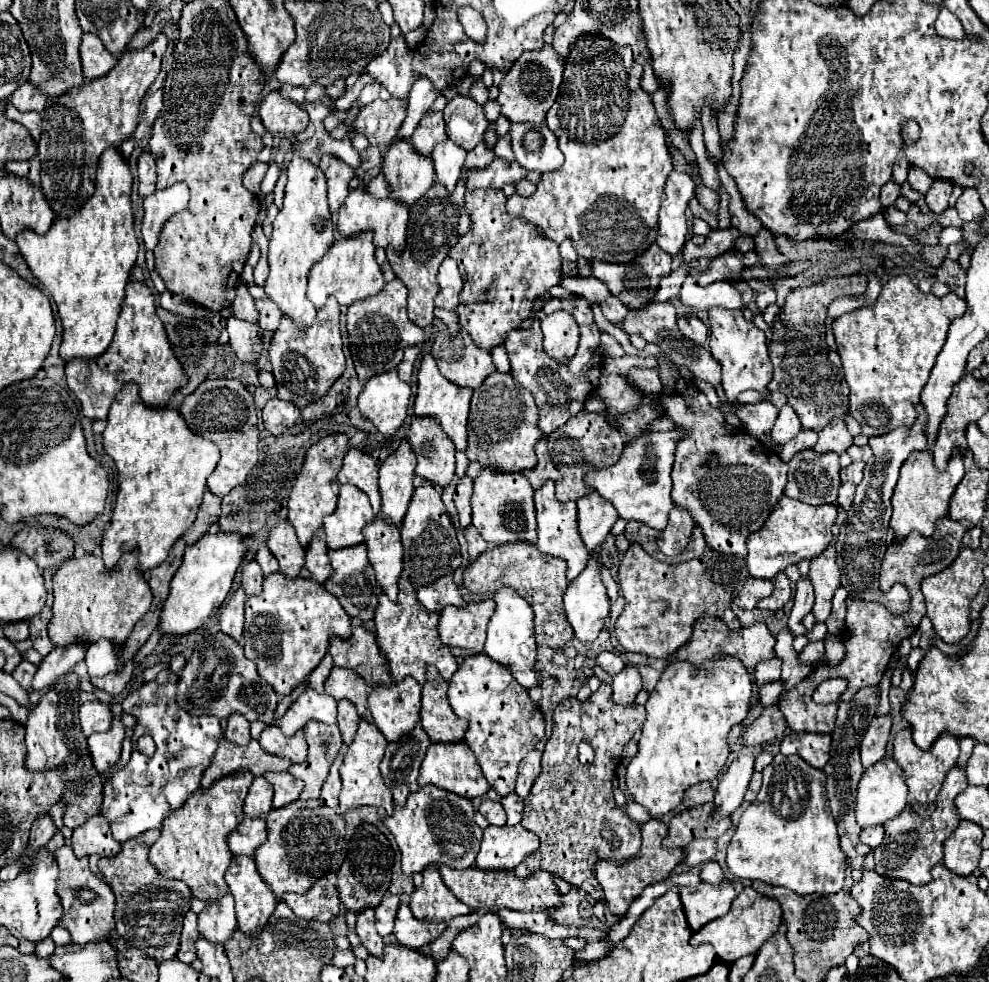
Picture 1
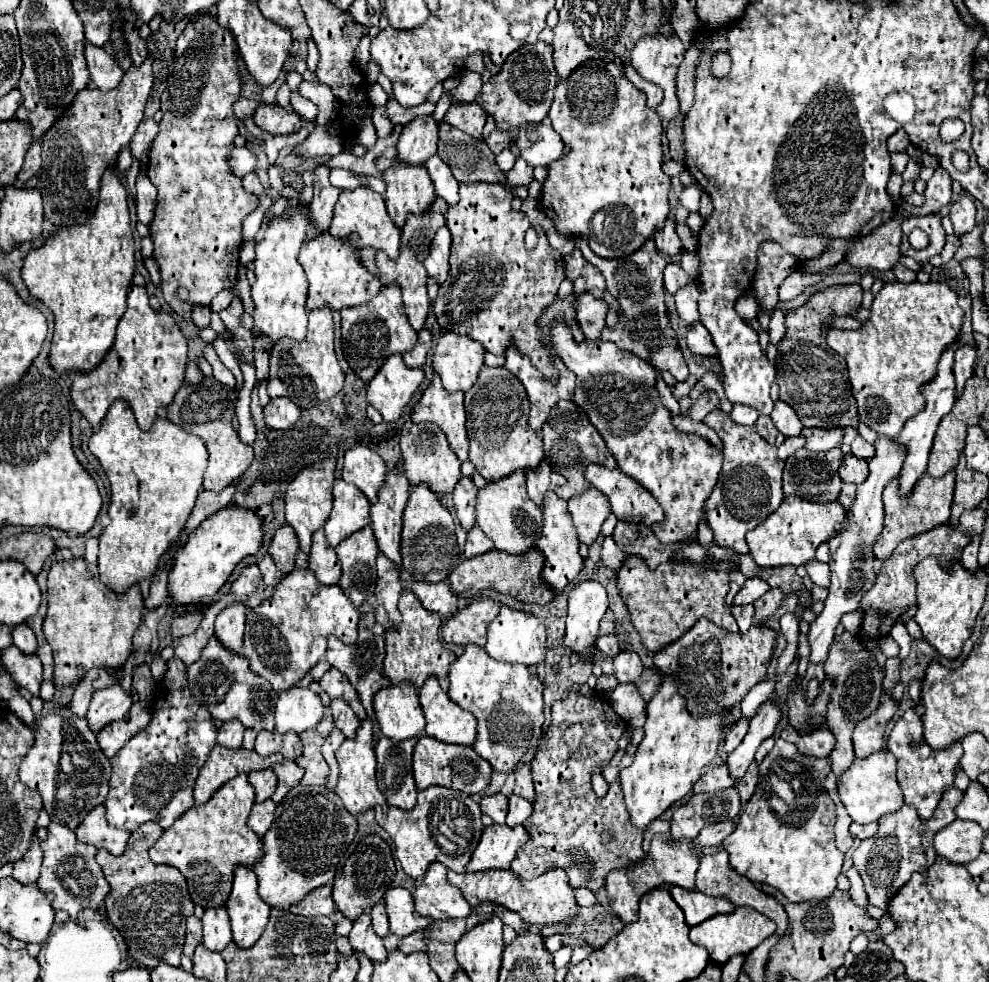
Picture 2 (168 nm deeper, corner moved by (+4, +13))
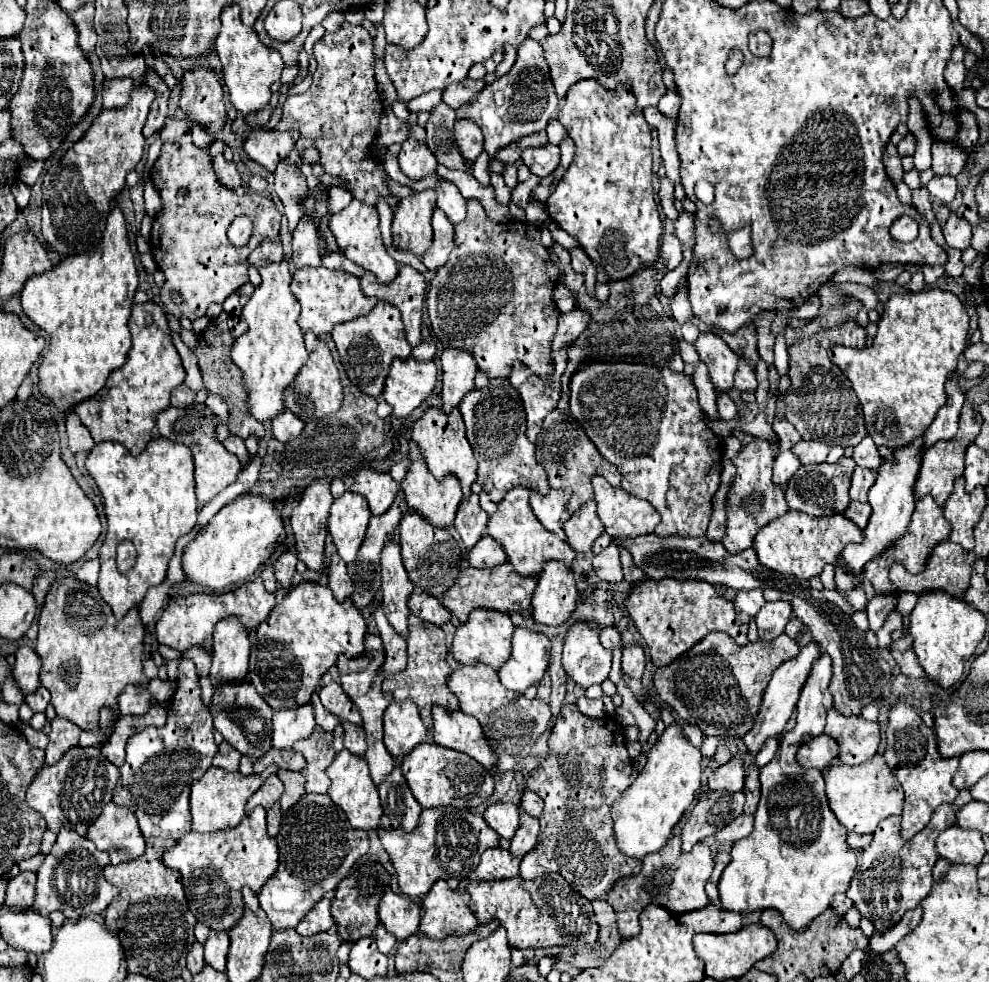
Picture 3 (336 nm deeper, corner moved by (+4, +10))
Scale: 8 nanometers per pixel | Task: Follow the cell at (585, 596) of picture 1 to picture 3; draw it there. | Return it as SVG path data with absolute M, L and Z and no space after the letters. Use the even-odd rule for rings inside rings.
M577 619L563 643L563 669L581 687L603 683L611 671L611 653L599 643L595 619Z

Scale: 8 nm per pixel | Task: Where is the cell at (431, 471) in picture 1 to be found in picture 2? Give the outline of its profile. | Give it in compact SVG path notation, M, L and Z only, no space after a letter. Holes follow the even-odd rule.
M411 420L403 424L401 430L401 452L403 468L411 486L427 484L435 494L453 492L455 484L461 480L461 462L449 450L445 434L435 424L413 424Z

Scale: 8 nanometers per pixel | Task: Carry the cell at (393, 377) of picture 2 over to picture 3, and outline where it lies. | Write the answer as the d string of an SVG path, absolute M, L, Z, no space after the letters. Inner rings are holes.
M413 357L395 359L387 375L381 397L393 407L395 417L407 417L433 391L437 381L437 367L433 361L417 363Z

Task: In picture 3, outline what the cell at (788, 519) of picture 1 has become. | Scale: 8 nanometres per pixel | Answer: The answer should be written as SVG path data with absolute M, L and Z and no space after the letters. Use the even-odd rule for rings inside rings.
M789 509L785 515L765 525L757 533L753 549L763 567L809 579L813 575L819 575L827 563L835 563L837 555L843 551L847 543L859 543L861 539L863 531L841 513L817 519L811 515L803 515L801 511Z

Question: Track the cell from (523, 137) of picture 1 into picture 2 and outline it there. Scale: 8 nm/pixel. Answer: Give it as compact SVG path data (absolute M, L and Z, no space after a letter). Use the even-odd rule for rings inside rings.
M521 124L517 130L521 158L531 166L549 166L561 158L563 140L549 124Z

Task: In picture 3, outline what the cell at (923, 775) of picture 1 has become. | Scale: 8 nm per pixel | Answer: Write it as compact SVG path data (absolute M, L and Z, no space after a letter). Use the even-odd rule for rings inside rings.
M897 703L889 711L889 727L887 727L887 749L885 761L891 771L897 775L903 791L905 791L905 807L903 807L903 823L901 835L903 839L911 839L919 833L931 819L933 811L941 803L953 803L957 797L957 787L953 787L953 775L959 767L959 757L945 759L939 755L935 745L935 733L931 727L923 723L921 717L909 705Z

